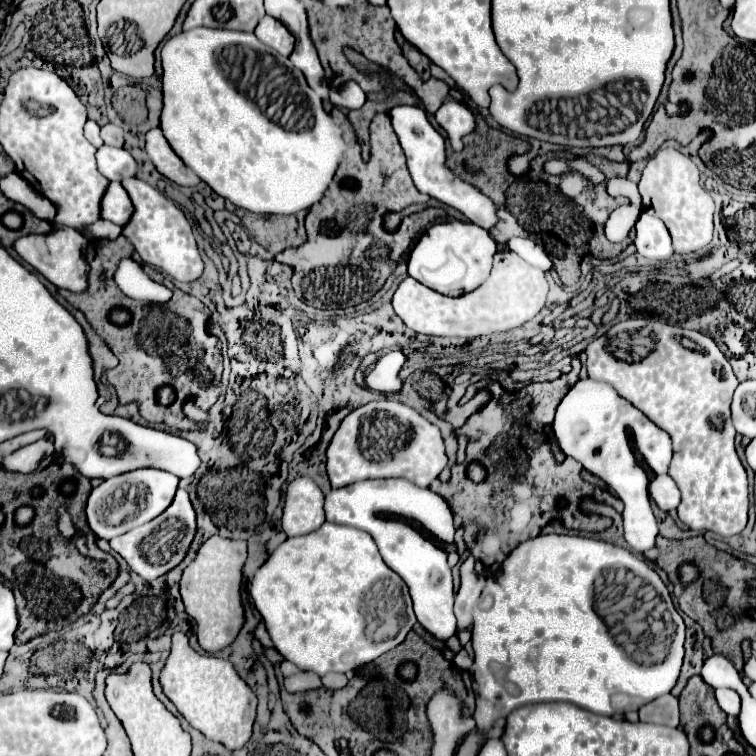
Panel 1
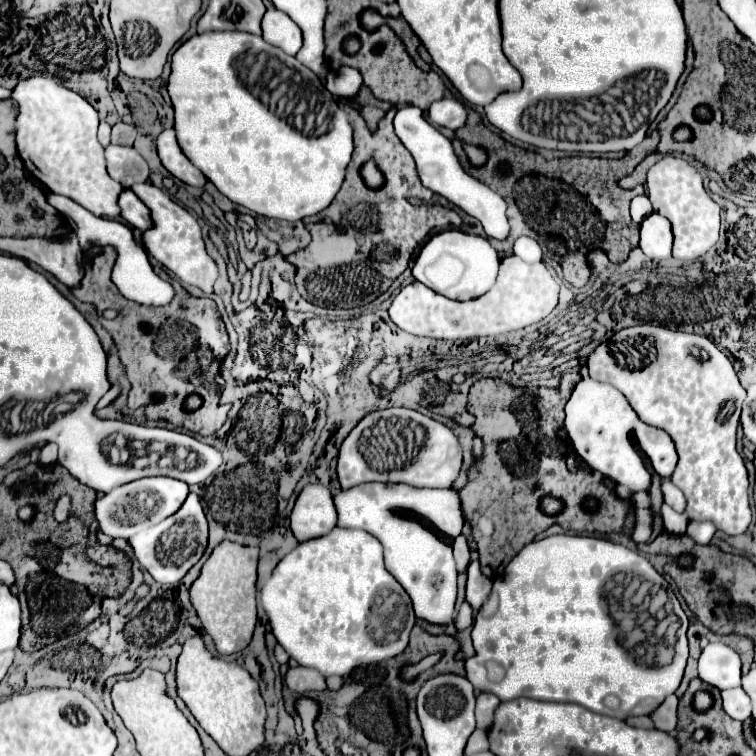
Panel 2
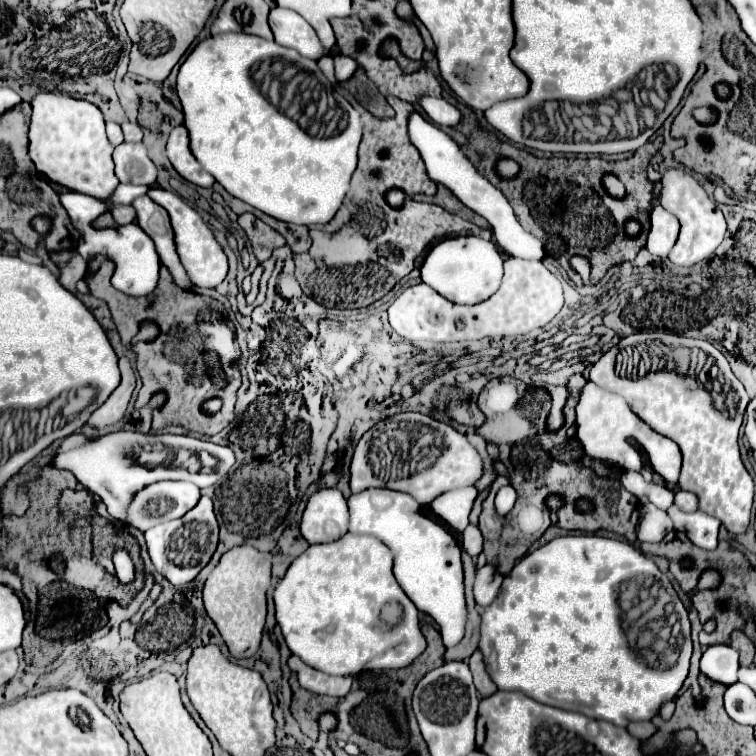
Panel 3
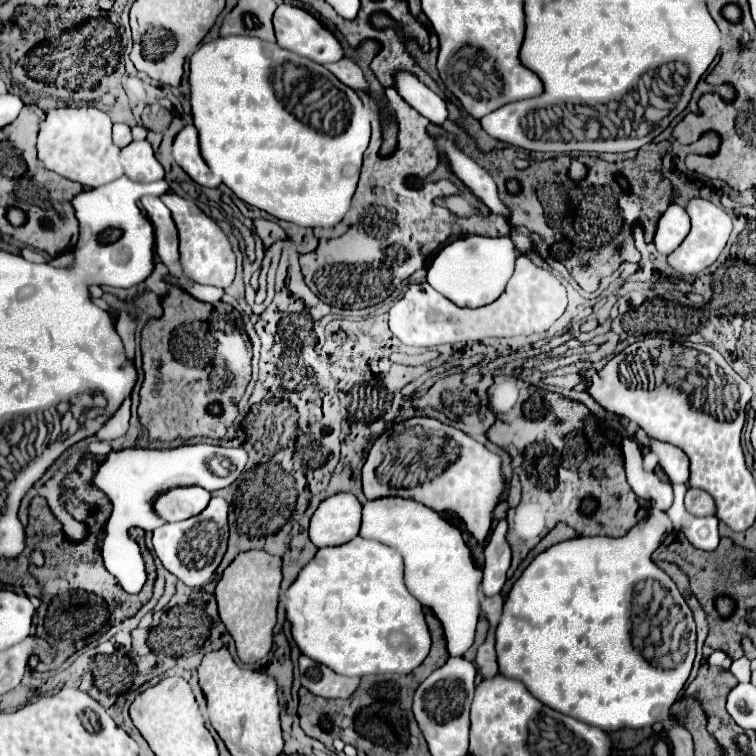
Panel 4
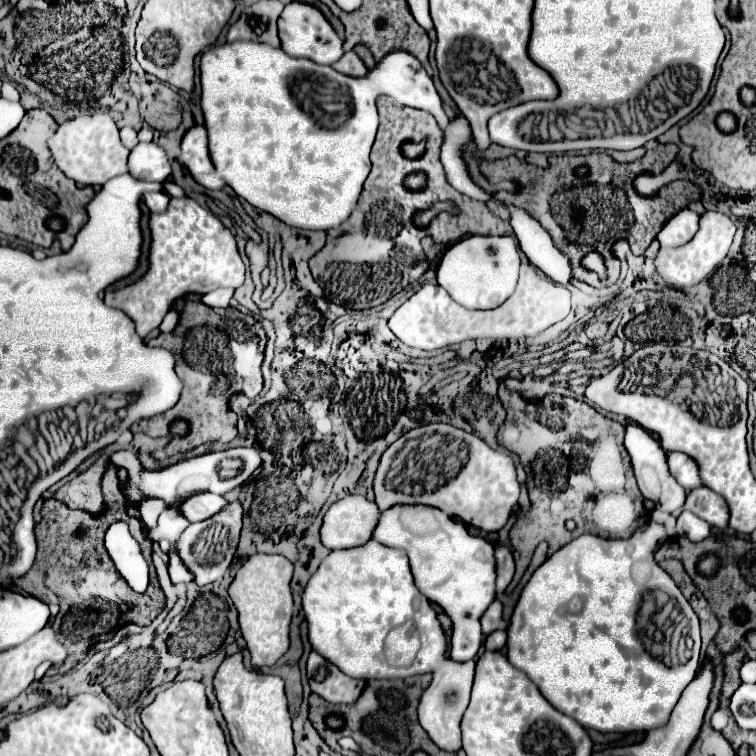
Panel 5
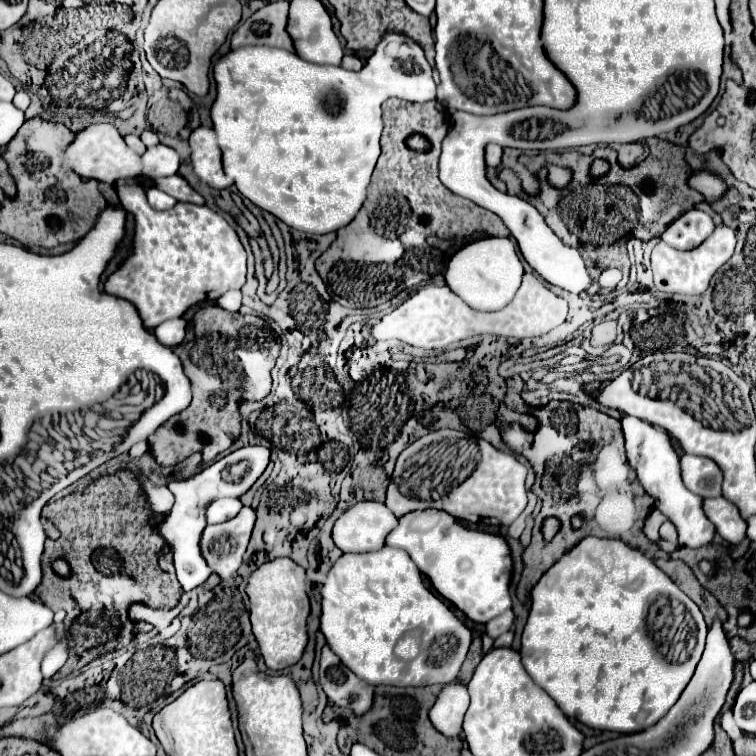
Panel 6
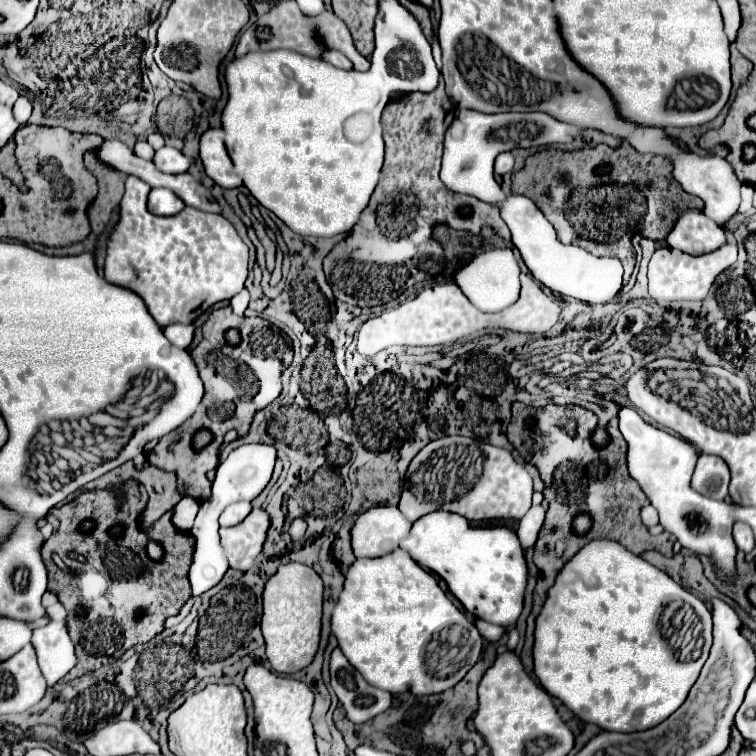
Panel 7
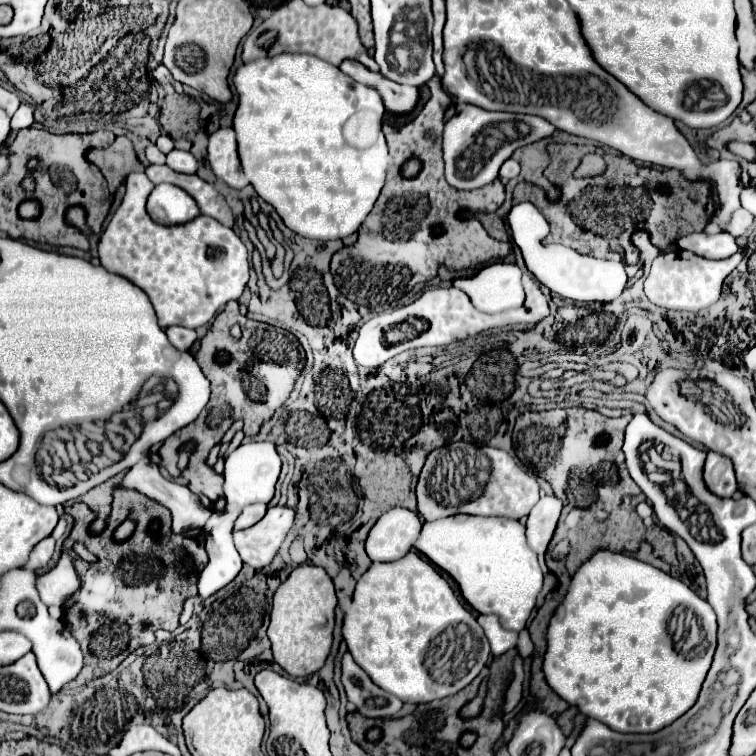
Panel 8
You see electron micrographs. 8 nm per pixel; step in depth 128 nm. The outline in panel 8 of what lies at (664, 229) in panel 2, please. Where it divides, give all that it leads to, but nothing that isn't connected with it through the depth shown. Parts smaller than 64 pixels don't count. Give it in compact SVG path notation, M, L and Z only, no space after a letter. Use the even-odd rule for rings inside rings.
M704 232L688 234L688 236L678 240L678 246L684 248L684 250L694 252L698 256L714 258L714 260L730 258L732 254L736 254L740 250L736 240L726 232L718 232L718 234L704 234Z

